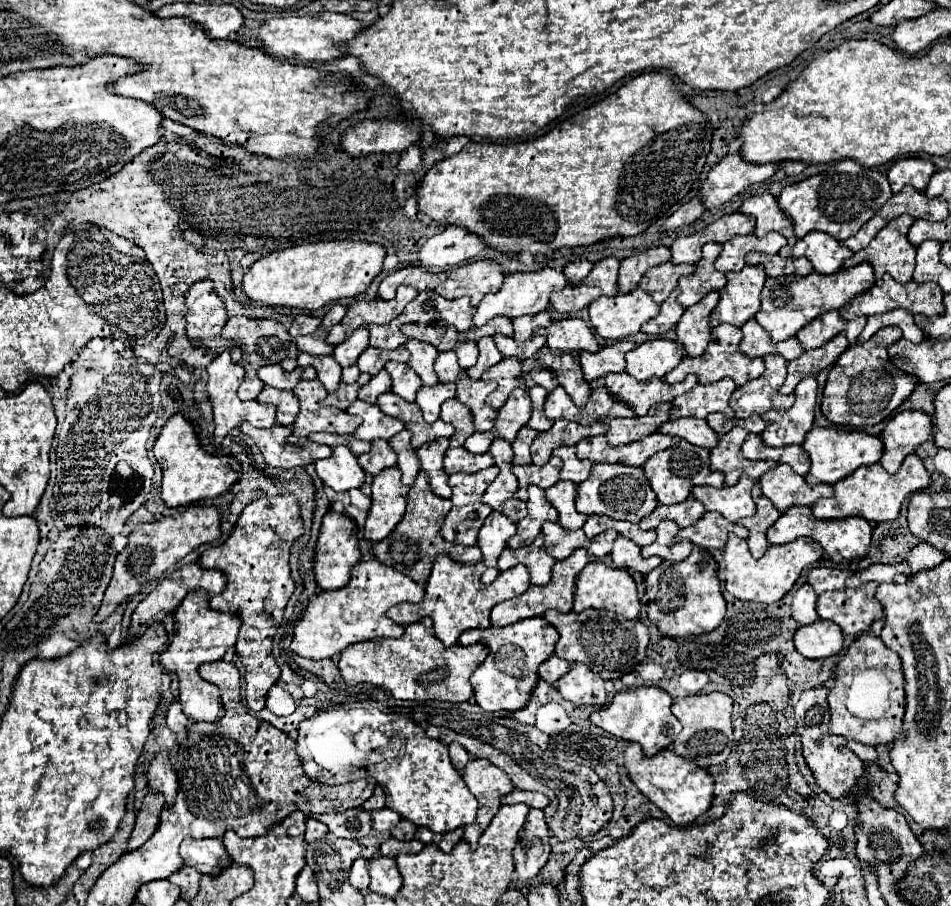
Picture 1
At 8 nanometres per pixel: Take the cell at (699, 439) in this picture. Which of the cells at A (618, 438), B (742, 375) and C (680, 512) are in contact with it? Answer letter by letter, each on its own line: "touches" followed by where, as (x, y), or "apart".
A: touches (661, 424)
B: apart
C: apart

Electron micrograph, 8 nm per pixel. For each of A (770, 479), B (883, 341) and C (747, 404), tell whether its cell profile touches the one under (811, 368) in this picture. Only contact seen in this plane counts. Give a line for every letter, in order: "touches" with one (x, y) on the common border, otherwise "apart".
A: apart
B: touches (840, 355)
C: touches (784, 382)

